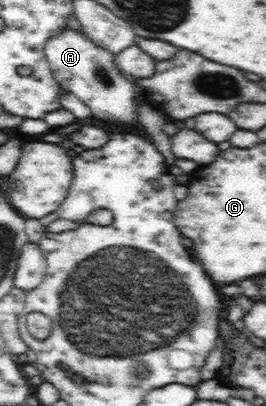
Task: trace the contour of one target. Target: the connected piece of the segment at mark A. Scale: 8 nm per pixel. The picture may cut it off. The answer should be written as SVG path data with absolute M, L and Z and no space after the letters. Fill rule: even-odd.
M72 30L57 31L48 42L44 44L44 56L48 66L52 69L54 77L61 84L64 91L72 93L80 99L102 120L108 120L108 124L124 124L128 128L138 128L138 116L136 116L136 94L132 84L122 76L122 72L114 66L114 56L110 50L104 50L102 46L96 46L91 38L84 34L76 34Z

